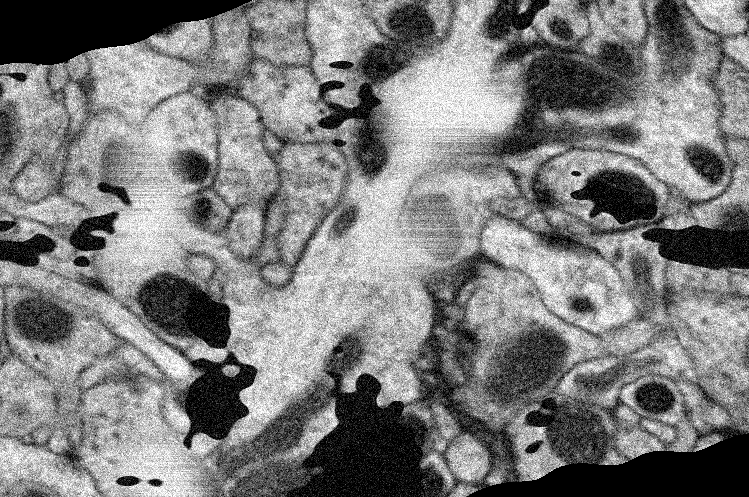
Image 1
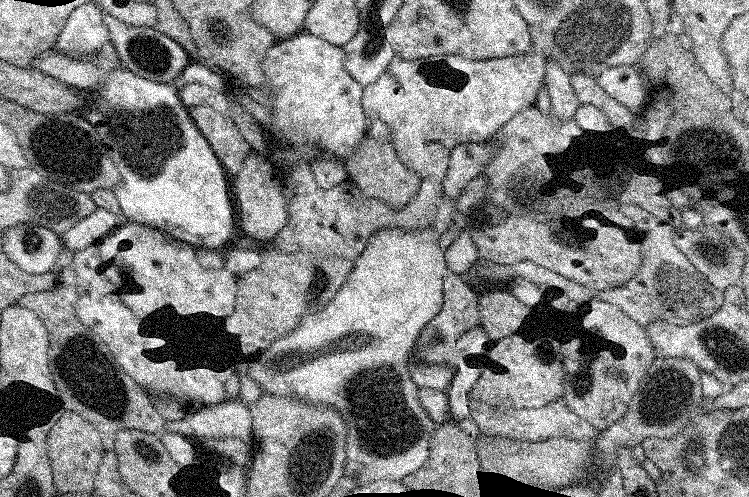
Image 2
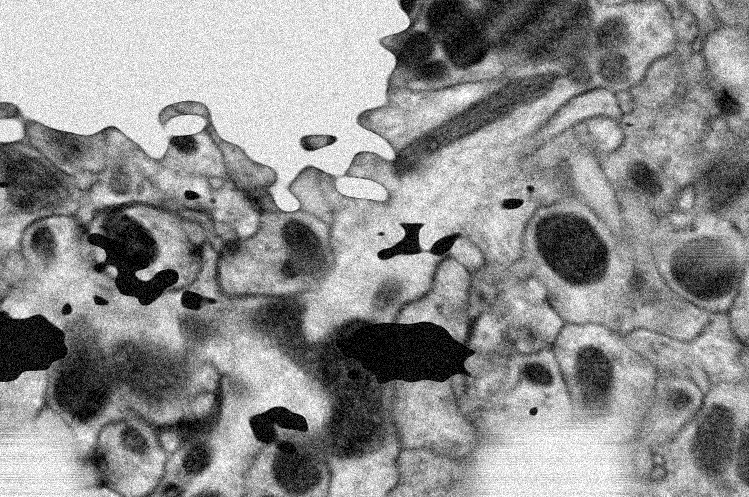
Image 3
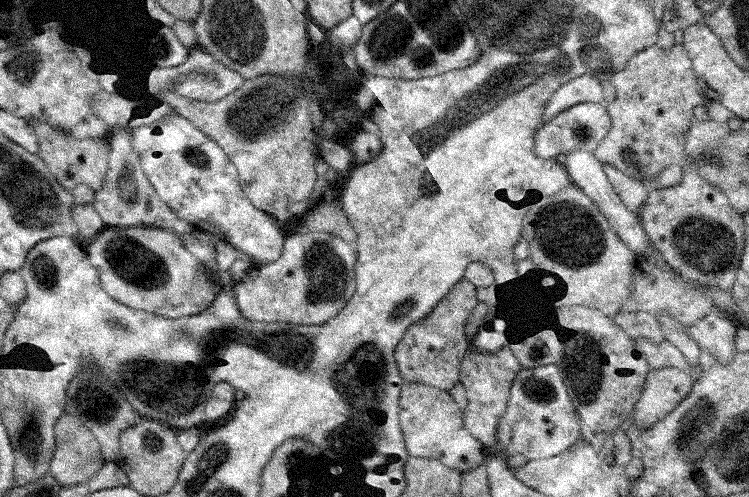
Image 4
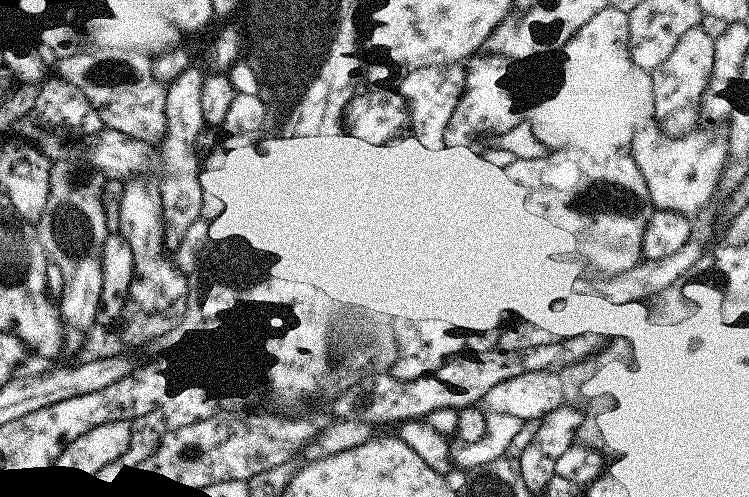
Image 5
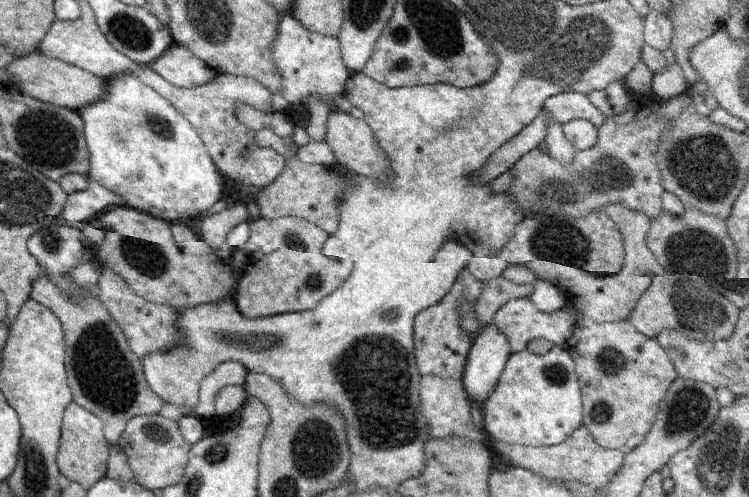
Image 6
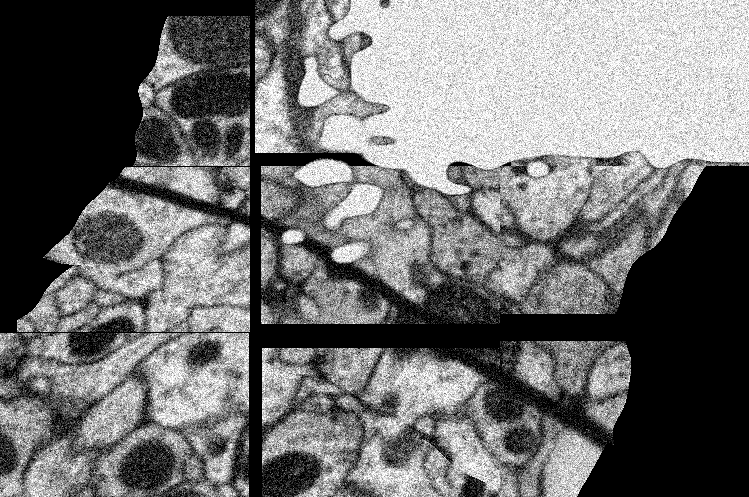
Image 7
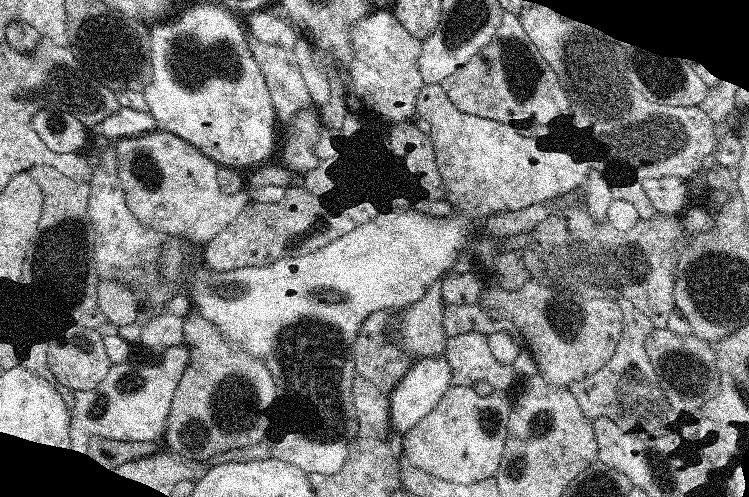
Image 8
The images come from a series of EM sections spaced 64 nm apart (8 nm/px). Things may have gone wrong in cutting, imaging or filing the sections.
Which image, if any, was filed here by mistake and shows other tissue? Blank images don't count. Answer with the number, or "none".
5

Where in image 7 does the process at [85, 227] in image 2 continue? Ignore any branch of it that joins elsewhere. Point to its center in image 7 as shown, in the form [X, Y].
[219, 443]

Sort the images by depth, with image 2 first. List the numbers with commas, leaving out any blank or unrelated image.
2, 8, 6, 7, 3, 4, 1

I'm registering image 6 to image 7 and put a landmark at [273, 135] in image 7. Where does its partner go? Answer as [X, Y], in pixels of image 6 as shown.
[406, 120]

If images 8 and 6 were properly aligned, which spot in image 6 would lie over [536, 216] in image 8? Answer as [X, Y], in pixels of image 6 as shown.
[499, 164]

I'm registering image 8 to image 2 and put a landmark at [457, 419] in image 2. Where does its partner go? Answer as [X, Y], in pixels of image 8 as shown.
[387, 436]

